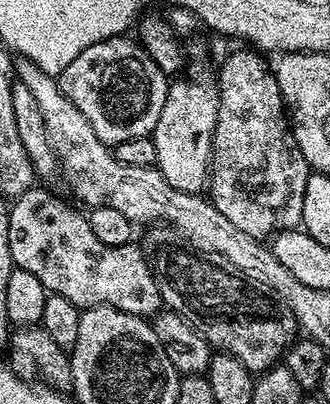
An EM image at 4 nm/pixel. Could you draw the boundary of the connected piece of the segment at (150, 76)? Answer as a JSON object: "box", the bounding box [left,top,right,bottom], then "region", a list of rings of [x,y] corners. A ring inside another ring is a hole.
{"box":[57,37,169,145],"region":[[[116,37],[89,45],[57,77],[65,97],[89,121],[100,141],[108,145],[148,138],[157,125],[157,117],[161,117],[169,86],[169,77],[149,57],[143,44],[127,38]]]}

